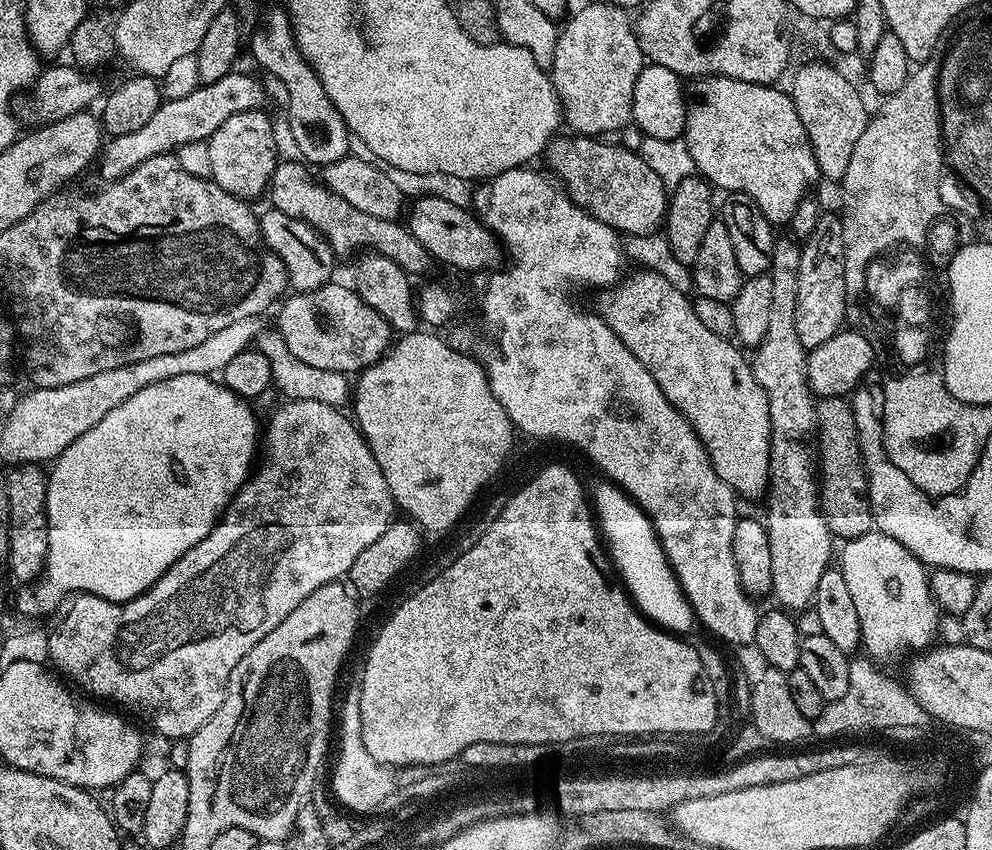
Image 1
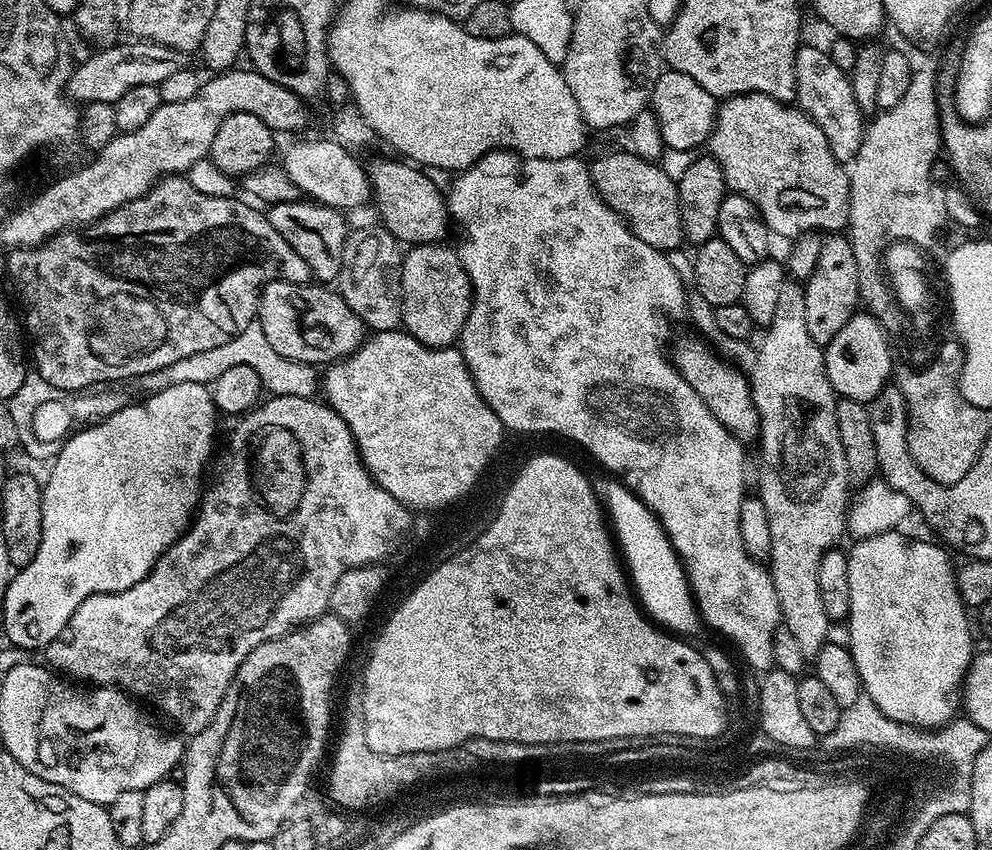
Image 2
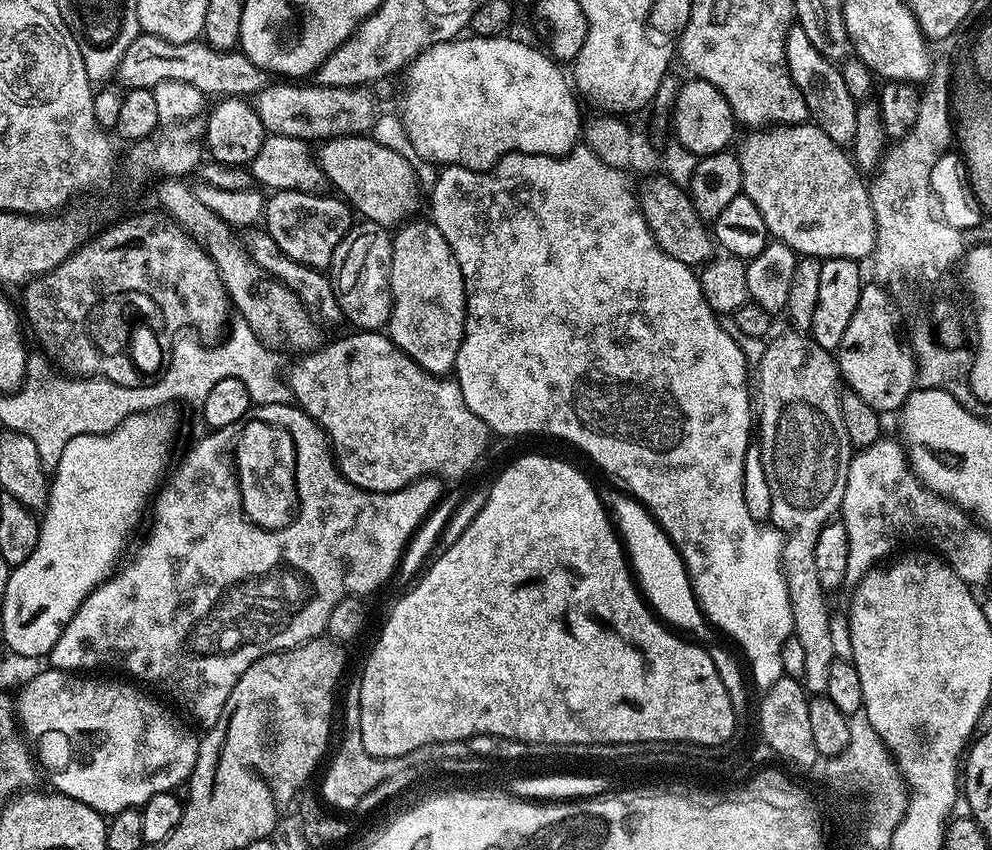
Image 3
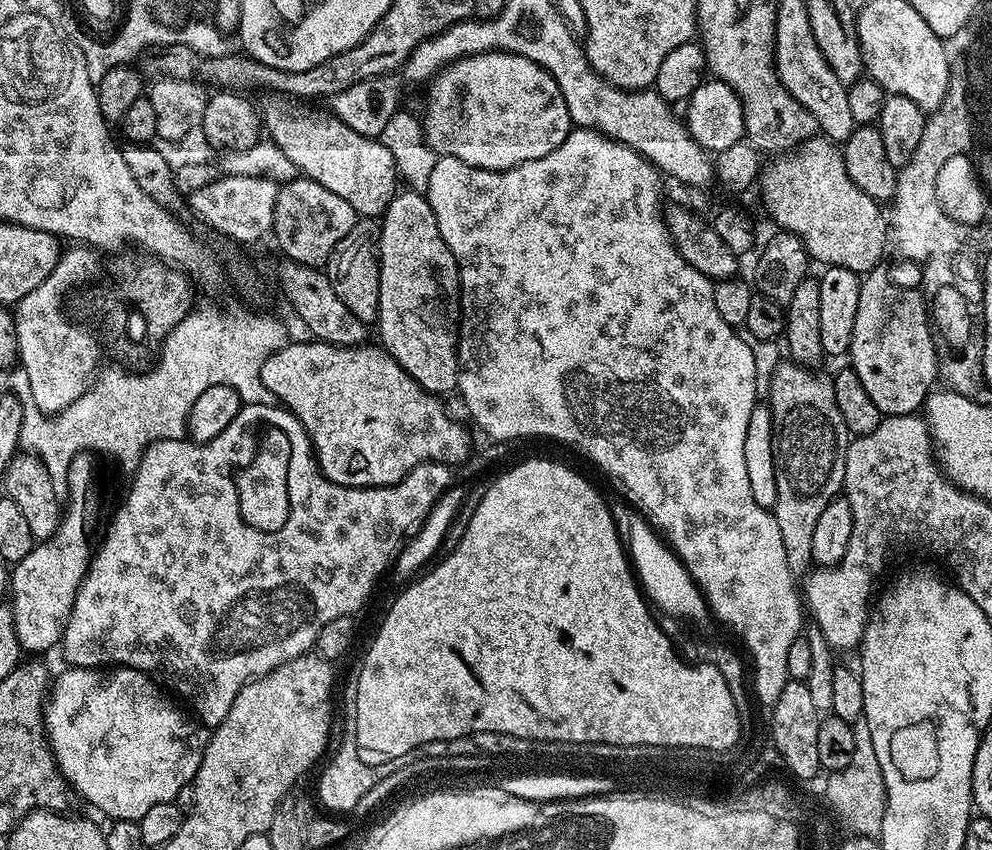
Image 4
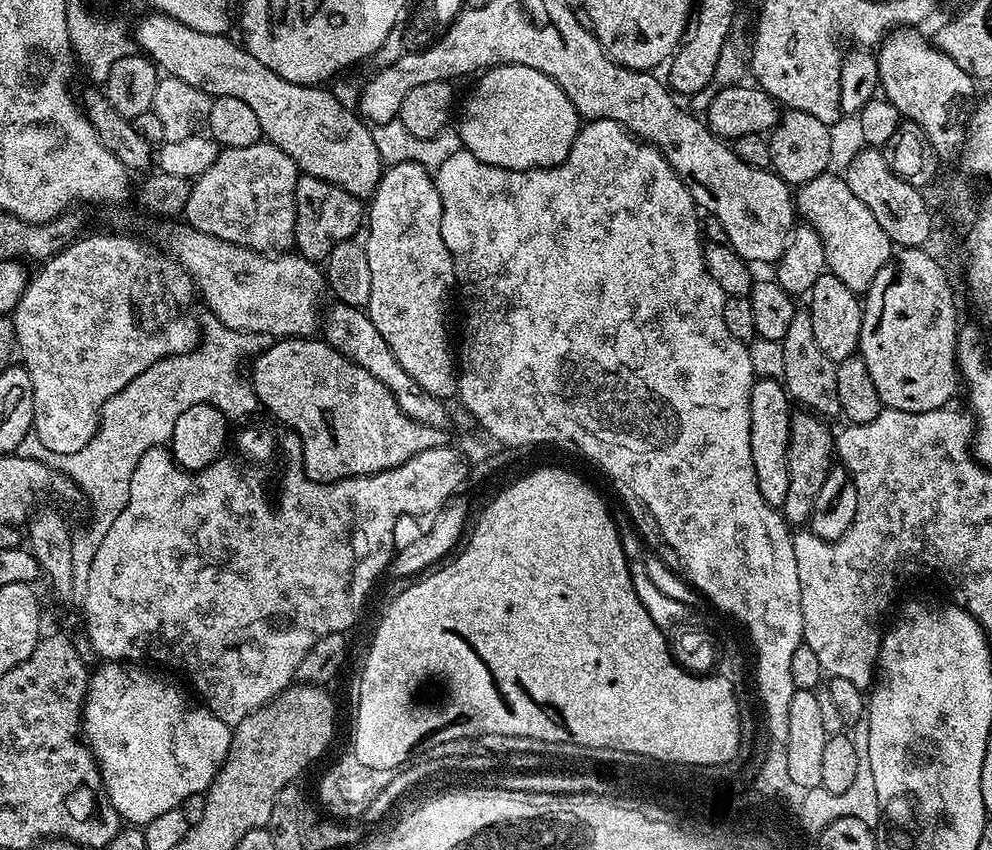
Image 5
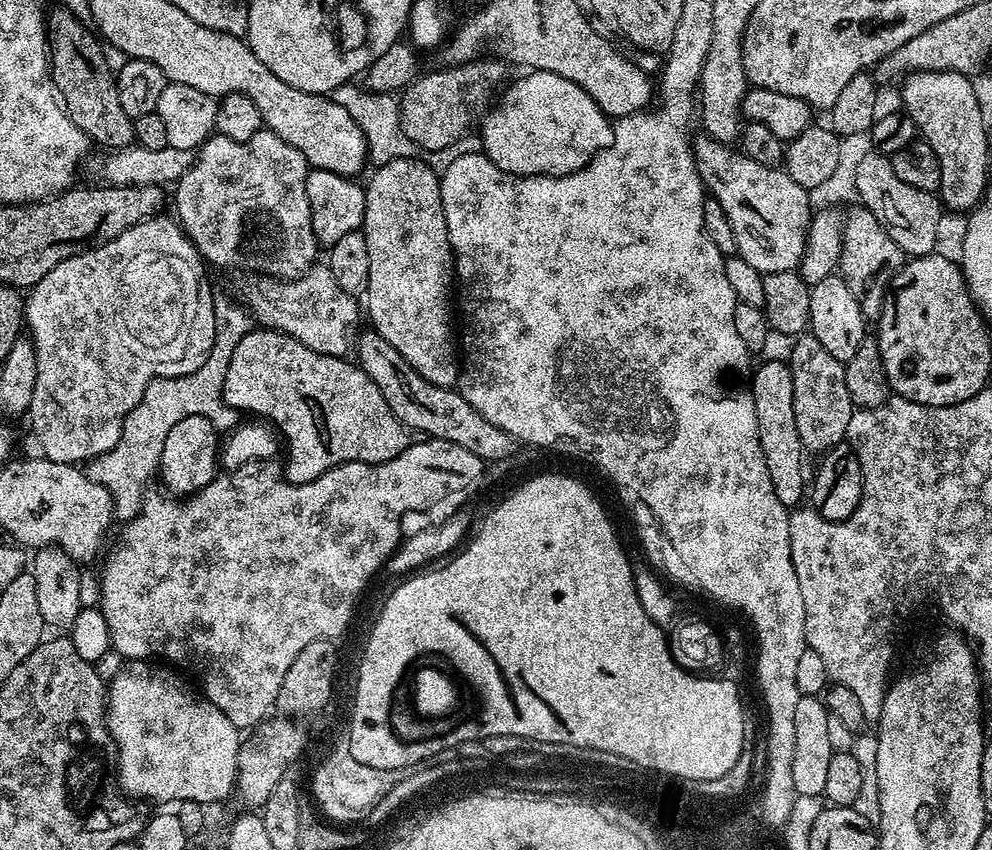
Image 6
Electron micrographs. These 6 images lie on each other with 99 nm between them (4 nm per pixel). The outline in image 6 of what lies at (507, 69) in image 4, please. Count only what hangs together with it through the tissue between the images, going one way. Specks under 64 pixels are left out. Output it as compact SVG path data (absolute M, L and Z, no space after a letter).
M532 70L524 75L528 76L503 89L500 105L493 107L479 125L482 151L494 166L511 176L565 176L583 168L597 152L610 146L613 121L592 101L590 94L558 74Z

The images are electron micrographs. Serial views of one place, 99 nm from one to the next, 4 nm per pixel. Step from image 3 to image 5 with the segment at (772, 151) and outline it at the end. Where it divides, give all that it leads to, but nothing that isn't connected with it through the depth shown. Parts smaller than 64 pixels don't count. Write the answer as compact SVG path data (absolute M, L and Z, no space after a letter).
M825 174L799 185L794 192L794 203L799 219L820 235L827 271L831 275L842 278L842 282L846 282L846 286L850 286L852 292L857 294L867 292L869 286L874 282L878 270L885 268L893 259L894 245L891 238L882 230L882 226L878 224L878 218L874 218L874 214L870 214L870 210L866 210L866 202L861 202L854 195L854 190L850 190L847 179L843 175Z

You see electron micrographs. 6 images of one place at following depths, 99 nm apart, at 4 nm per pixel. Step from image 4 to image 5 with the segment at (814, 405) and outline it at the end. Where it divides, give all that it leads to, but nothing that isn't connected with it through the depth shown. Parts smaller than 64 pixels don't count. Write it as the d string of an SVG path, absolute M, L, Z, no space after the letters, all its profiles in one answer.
M800 410L788 421L788 473L790 490L782 509L782 515L789 525L807 525L812 519L814 504L828 471L834 467L834 432L831 432L819 415Z

